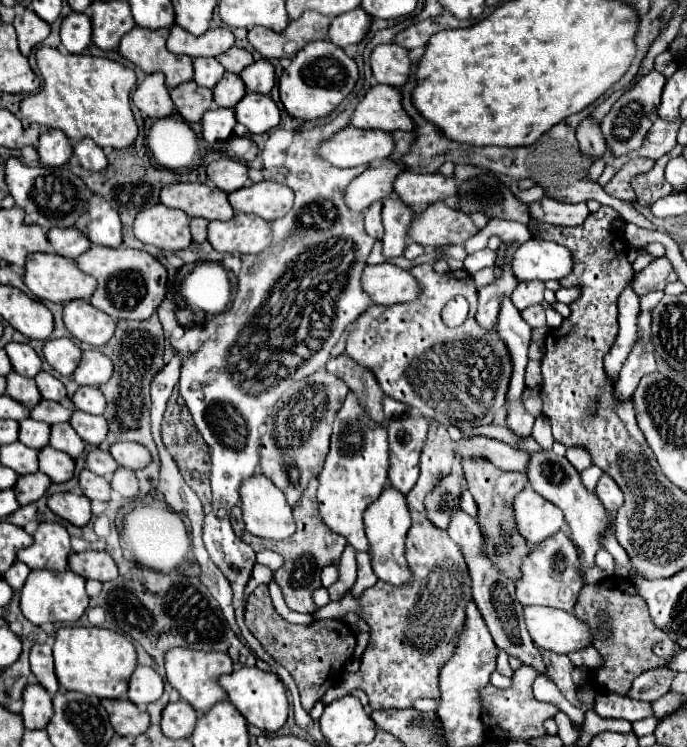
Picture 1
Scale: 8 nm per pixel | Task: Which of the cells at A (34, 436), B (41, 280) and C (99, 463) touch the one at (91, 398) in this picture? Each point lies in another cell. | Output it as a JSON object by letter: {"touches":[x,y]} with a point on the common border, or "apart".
{"A":"apart","B":"apart","C":"apart"}

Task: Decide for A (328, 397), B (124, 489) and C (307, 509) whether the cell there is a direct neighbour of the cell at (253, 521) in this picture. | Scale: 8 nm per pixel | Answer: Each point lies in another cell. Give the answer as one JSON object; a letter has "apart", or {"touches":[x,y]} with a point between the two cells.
{"A":{"touches":[277,488]},"B":"apart","C":{"touches":[268,538]}}

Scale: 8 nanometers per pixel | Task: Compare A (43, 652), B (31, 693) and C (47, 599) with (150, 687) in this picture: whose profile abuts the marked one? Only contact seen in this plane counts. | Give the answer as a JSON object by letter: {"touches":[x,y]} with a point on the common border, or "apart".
{"A":"apart","B":"apart","C":"apart"}

